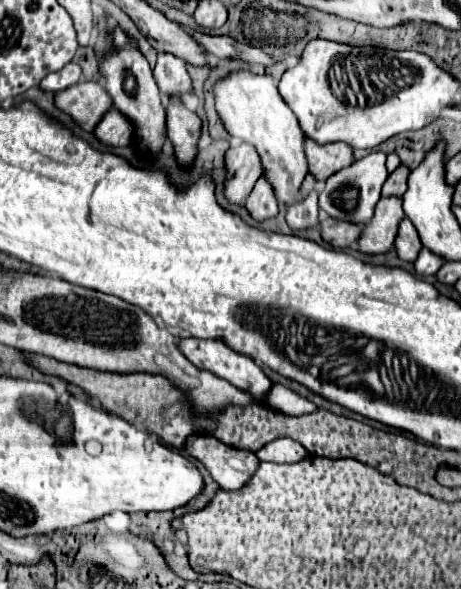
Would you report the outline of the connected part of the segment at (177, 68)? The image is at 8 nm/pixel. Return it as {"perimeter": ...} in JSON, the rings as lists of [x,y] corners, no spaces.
{"perimeter":[[[160,53],[158,63],[154,67],[156,83],[162,95],[184,95],[192,91],[192,79],[186,71],[184,59],[172,53]]]}

